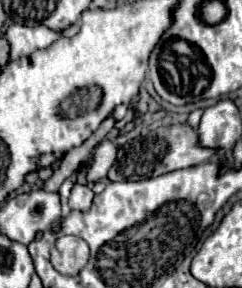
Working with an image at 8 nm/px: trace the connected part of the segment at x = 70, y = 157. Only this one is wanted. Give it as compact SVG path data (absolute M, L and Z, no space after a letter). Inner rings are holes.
M110 114L102 124L100 124L100 128L88 138L88 140L84 140L84 144L80 144L80 146L76 146L76 148L72 148L72 150L68 150L66 154L64 154L64 160L62 160L62 166L58 168L58 170L54 170L54 174L44 182L44 190L50 190L50 192L56 192L58 188L60 188L60 184L68 178L68 176L72 176L76 172L76 168L82 164L82 160L93 152L95 147L98 145L98 142L112 130L112 126L114 126L114 116Z

